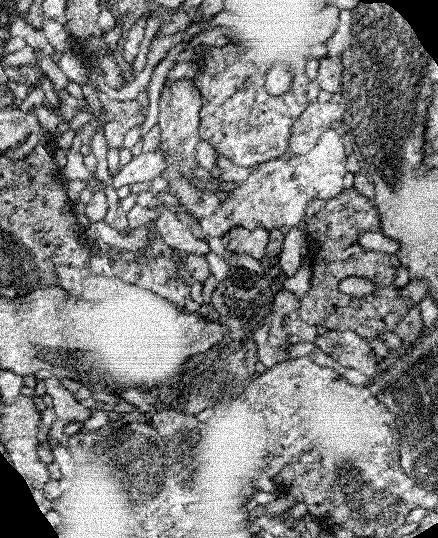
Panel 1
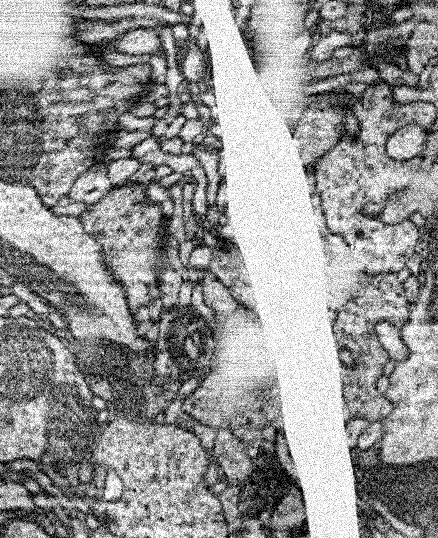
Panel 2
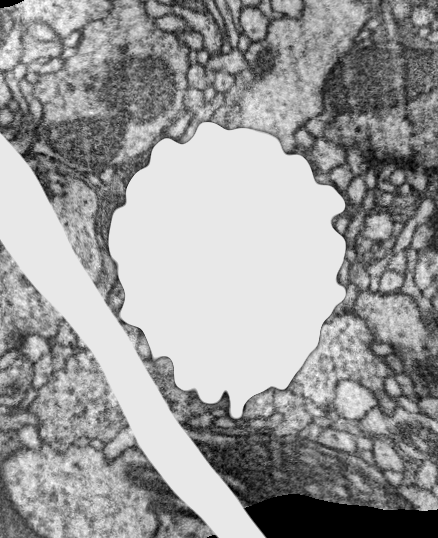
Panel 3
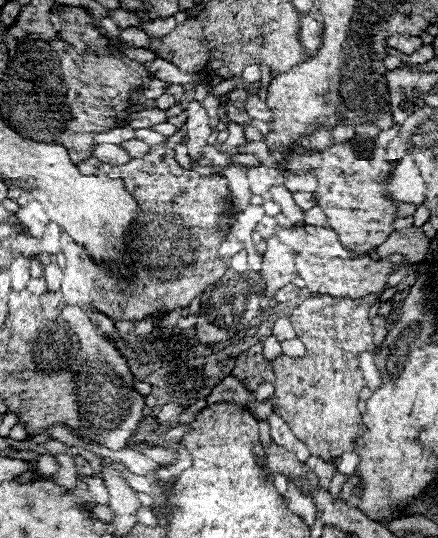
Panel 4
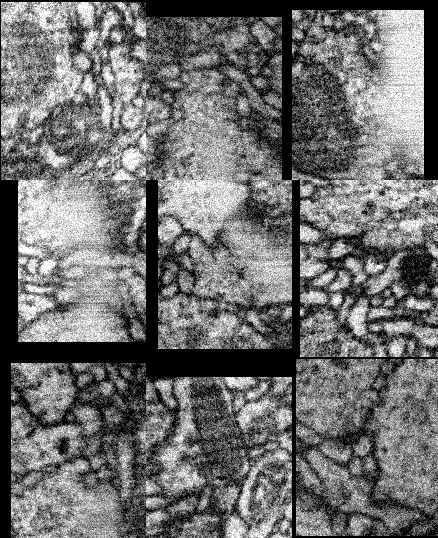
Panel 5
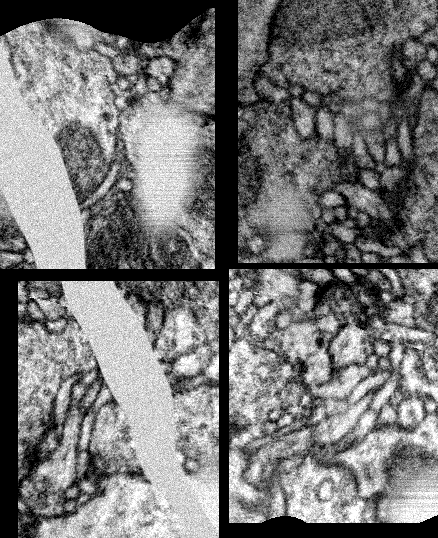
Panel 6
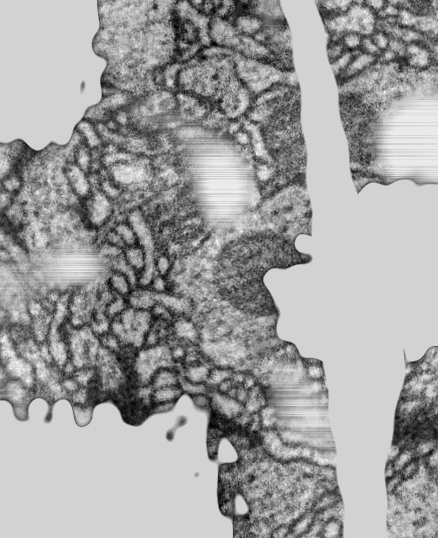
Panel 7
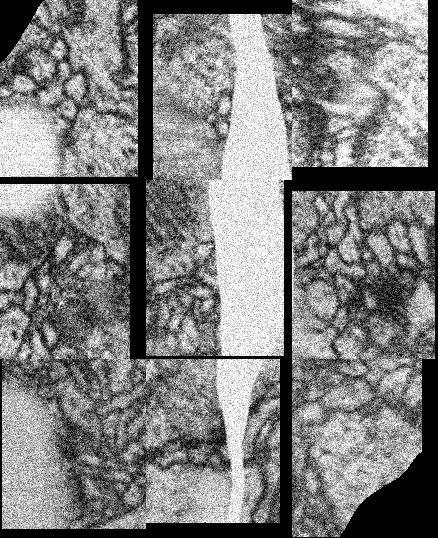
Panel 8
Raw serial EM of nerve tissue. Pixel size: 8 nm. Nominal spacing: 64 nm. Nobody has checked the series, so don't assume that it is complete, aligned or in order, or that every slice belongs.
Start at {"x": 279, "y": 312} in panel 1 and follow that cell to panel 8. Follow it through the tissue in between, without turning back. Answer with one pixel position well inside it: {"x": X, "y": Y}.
{"x": 121, "y": 364}

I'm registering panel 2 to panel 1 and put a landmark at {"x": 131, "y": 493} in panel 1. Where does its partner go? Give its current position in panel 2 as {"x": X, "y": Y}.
{"x": 10, "y": 388}

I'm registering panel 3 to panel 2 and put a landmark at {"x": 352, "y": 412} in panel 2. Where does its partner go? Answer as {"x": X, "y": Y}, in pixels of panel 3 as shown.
{"x": 53, "y": 417}

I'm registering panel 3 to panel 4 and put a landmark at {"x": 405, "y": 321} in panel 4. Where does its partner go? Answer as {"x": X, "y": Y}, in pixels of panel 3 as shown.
{"x": 206, "y": 443}

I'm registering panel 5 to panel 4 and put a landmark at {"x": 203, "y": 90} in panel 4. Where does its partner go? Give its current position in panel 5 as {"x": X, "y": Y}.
{"x": 362, "y": 252}

